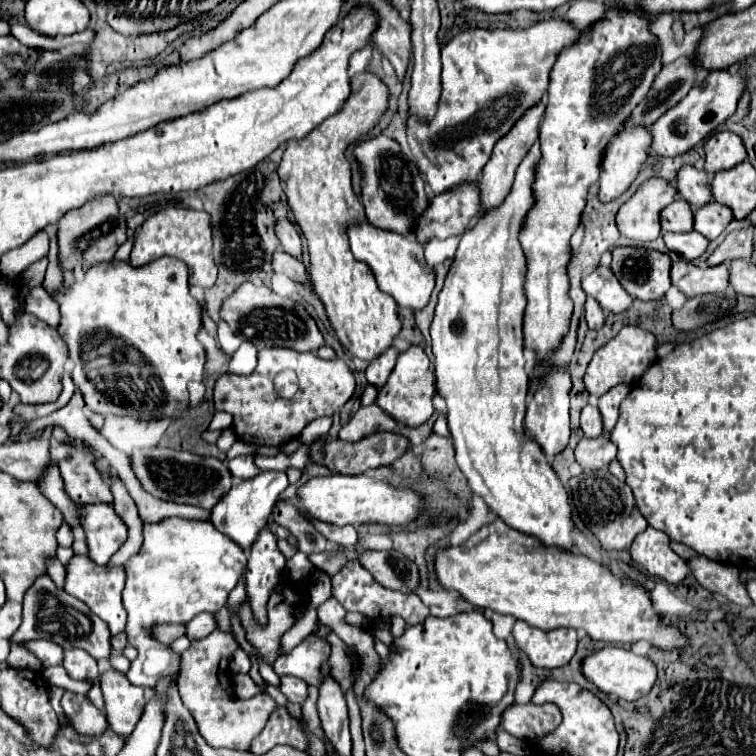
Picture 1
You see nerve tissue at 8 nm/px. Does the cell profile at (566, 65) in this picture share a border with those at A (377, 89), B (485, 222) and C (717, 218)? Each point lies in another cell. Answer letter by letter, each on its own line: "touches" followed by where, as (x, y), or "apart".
A: apart
B: touches (521, 244)
C: apart

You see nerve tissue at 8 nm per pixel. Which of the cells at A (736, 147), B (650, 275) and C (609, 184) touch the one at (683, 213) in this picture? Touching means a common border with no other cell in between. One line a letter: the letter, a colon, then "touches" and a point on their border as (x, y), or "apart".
A: apart
B: apart
C: apart

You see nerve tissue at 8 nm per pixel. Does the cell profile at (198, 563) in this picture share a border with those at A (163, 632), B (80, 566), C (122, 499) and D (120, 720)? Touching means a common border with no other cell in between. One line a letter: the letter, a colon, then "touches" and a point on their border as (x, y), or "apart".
A: touches (162, 624)
B: touches (122, 598)
C: touches (139, 546)
D: touches (134, 683)

